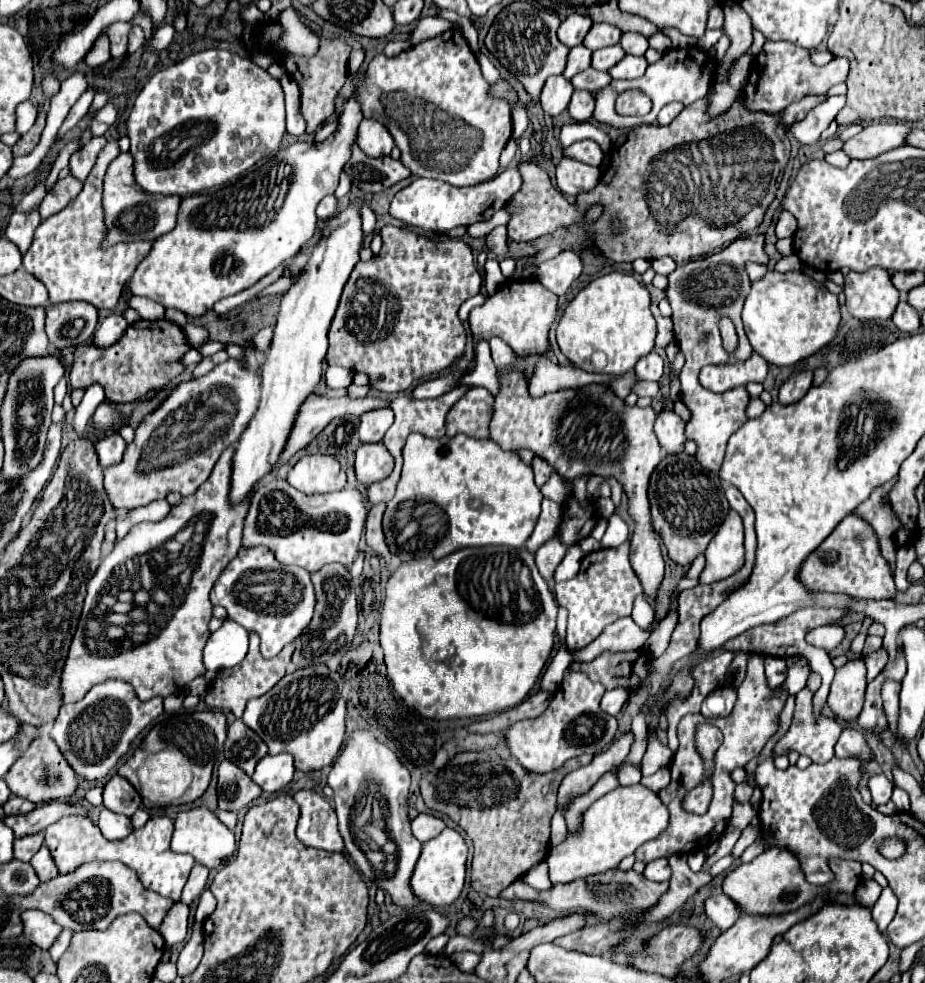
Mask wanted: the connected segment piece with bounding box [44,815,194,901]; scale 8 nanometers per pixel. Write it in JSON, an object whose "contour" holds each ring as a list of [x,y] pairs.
{"contour":[[[70,815],[58,819],[54,825],[46,829],[46,841],[44,845],[50,849],[60,873],[72,873],[80,865],[88,861],[122,861],[130,869],[136,871],[142,885],[150,891],[156,891],[172,901],[180,901],[182,889],[188,881],[190,869],[194,867],[194,857],[190,855],[178,855],[170,849],[170,837],[174,831],[174,823],[170,817],[150,817],[148,823],[136,831],[132,831],[128,837],[118,841],[108,841],[102,837],[100,829],[82,815]]]}

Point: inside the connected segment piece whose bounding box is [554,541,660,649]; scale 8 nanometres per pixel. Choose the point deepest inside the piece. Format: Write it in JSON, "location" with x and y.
{"location":[604,590]}

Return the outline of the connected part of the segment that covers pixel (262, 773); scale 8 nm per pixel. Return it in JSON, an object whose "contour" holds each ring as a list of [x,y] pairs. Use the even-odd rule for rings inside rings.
{"contour":[[[290,753],[280,755],[266,755],[252,775],[254,783],[258,783],[264,791],[276,793],[282,791],[294,777],[294,761]]]}

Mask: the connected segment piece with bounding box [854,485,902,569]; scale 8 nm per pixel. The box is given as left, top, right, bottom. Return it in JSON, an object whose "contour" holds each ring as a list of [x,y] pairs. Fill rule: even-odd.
{"contour":[[[882,485],[878,489],[874,489],[874,493],[854,511],[862,517],[866,517],[866,521],[870,521],[870,525],[874,525],[874,531],[880,535],[882,541],[882,553],[886,553],[886,559],[890,561],[892,569],[896,567],[896,549],[894,549],[894,541],[892,535],[902,527],[900,519],[896,517],[896,513],[892,511],[892,505],[888,501],[888,487],[890,485]]]}

